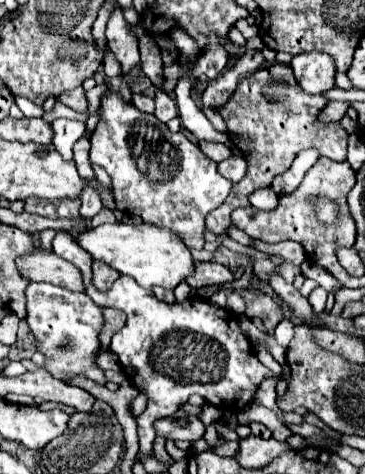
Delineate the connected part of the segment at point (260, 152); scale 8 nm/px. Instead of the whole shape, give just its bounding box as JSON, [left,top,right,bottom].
[207,66,349,236]

